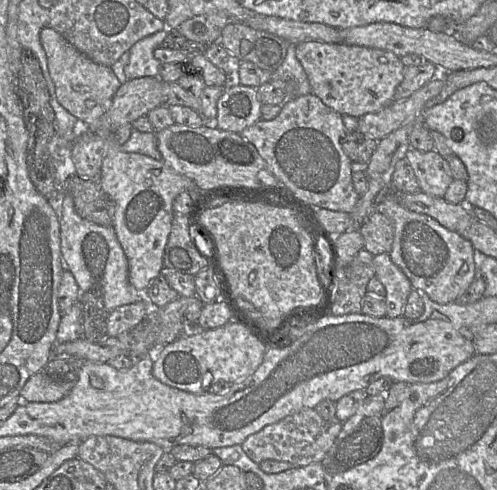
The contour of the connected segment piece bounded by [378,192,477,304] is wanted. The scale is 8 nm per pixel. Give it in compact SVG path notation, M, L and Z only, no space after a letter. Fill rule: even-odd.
M392 192L384 198L378 212L387 216L394 227L389 256L410 280L413 289L421 289L438 304L453 303L477 275L475 248L459 233L450 231L432 217L404 208Z

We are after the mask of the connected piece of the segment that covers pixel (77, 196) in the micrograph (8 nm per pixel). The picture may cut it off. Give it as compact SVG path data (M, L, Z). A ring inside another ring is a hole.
M71 176L66 190L71 194L79 216L103 227L113 226L116 205L103 190L100 181Z

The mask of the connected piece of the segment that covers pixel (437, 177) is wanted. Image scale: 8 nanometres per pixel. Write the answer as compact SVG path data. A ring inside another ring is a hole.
M409 148L405 158L414 171L421 191L432 197L443 198L454 180L446 159L434 150L421 152L415 148Z

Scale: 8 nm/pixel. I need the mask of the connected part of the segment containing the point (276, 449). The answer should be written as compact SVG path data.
M314 408L301 409L250 435L241 445L247 456L260 464L264 460L285 461L296 467L321 462L342 429L342 422L323 419Z

